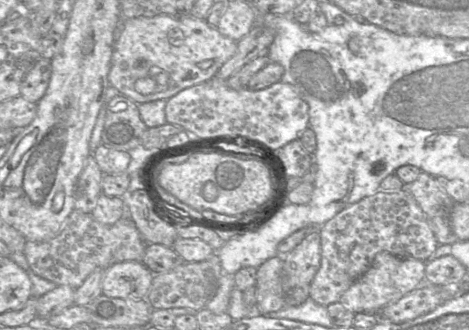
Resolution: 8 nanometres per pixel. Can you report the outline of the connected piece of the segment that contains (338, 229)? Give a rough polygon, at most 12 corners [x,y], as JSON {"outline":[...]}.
{"outline":[[378,190],[319,228],[309,297],[325,307],[379,252],[439,246],[407,190]]}

